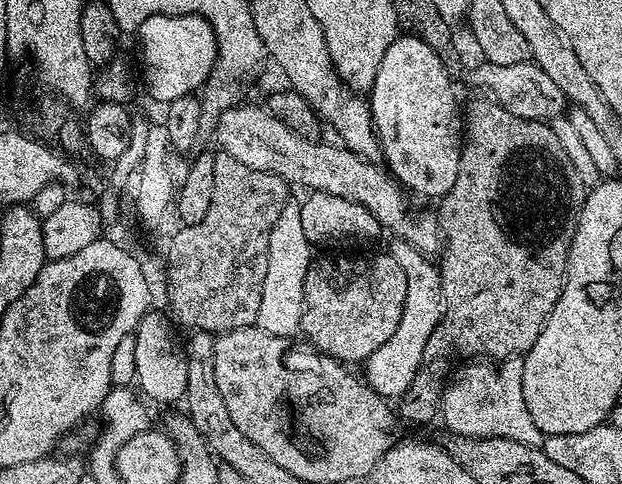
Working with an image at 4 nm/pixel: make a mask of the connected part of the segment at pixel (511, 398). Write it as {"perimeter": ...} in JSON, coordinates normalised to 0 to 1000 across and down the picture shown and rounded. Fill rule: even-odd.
{"perimeter":[[[841,738],[814,740],[797,769],[788,769],[781,777],[780,789],[785,791],[773,806],[733,806],[728,814],[715,812],[711,822],[711,864],[714,855],[714,872],[727,886],[725,895],[751,905],[812,905],[826,909],[833,917],[873,924],[878,901],[865,884],[865,876],[859,876],[859,868],[852,868],[852,851],[846,851],[846,818],[839,818],[841,758]]]}

